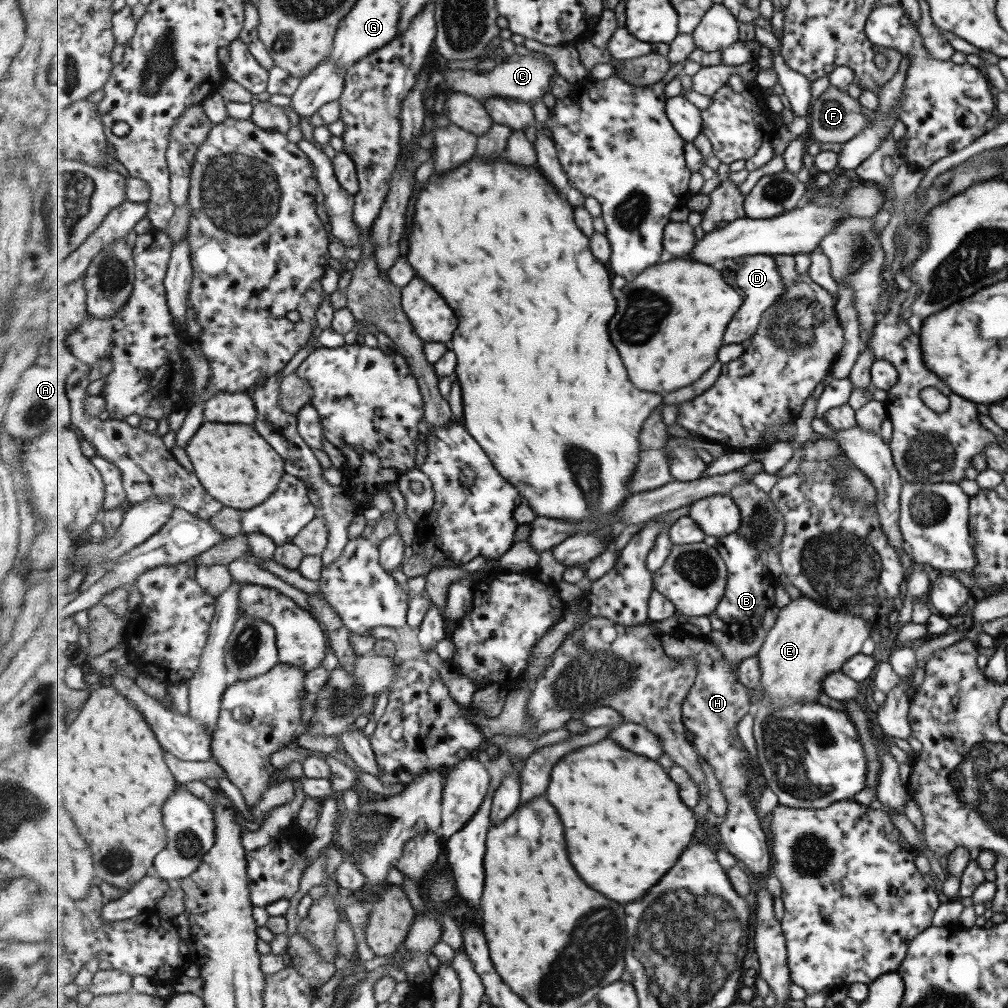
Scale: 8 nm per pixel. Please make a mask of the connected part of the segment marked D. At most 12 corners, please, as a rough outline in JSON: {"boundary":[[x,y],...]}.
{"boundary":[[769,254],[728,258],[727,282],[742,308],[725,342],[757,332],[787,286]]}

